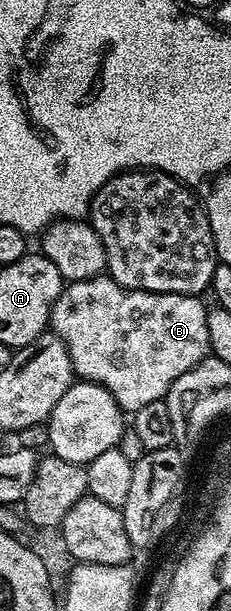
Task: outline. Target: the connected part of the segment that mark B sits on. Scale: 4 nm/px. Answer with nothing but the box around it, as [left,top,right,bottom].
[50,275,212,411]

